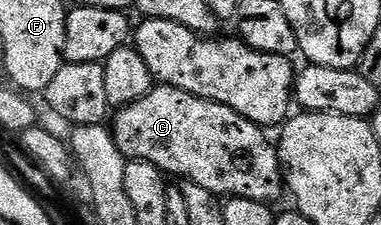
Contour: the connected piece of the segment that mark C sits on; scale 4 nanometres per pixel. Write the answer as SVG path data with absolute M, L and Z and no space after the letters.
M155 85L142 99L117 108L113 119L114 140L116 145L120 145L120 153L124 153L127 160L139 159L156 165L163 175L179 175L182 181L194 183L200 189L208 189L208 193L215 197L226 195L225 197L251 199L270 205L273 204L273 199L281 197L282 191L284 195L284 175L280 170L279 148L270 144L270 139L266 136L269 134L263 128L240 117L232 109L228 109L228 105L201 99L184 89Z

